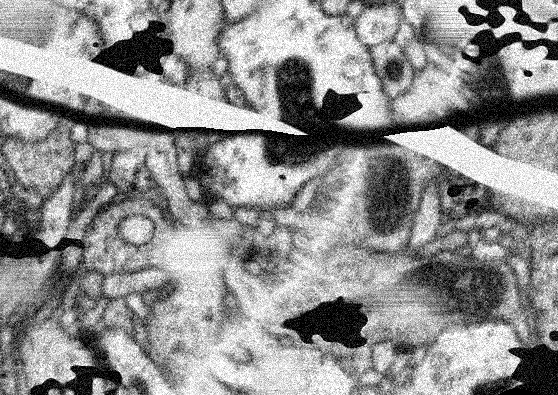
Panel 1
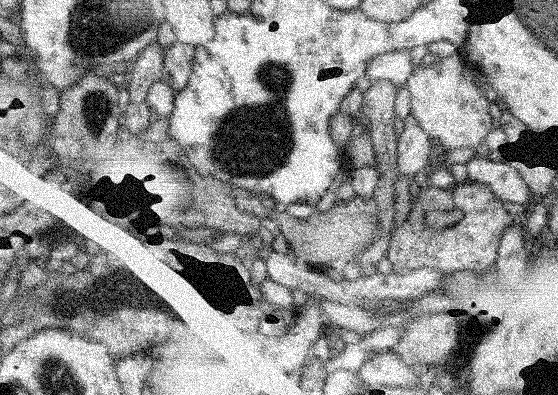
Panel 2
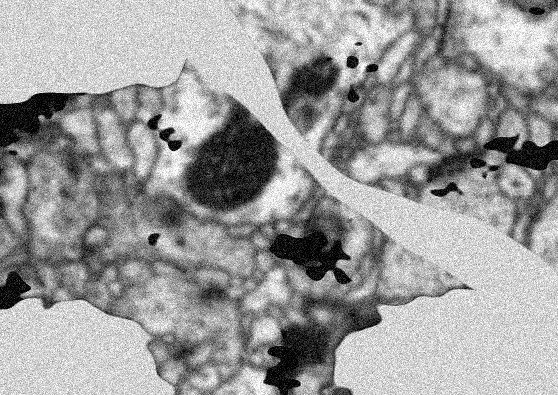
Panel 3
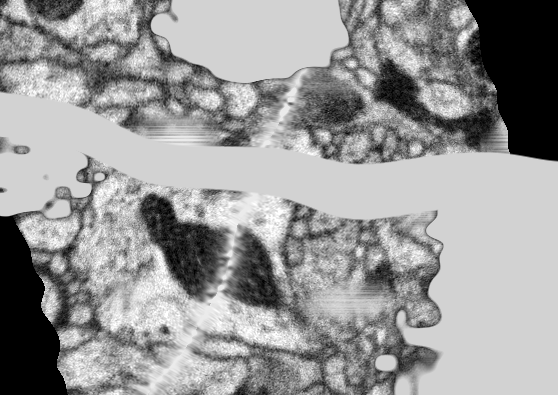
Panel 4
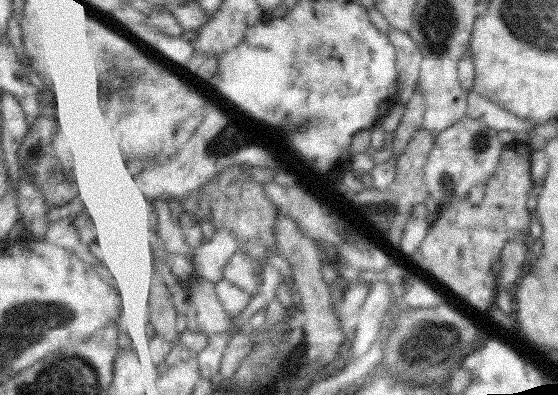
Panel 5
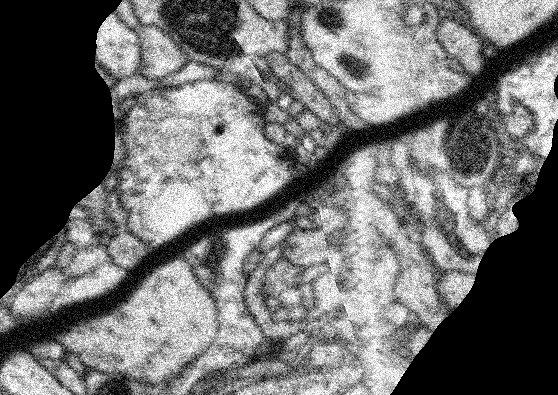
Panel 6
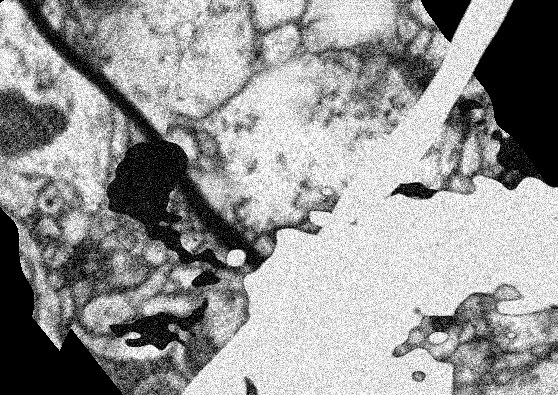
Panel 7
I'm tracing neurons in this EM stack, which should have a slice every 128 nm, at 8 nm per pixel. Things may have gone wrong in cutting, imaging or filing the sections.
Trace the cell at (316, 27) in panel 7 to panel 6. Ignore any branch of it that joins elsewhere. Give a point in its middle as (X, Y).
(129, 249)

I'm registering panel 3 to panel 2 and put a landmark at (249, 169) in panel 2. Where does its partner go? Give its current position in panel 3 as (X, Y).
(240, 192)

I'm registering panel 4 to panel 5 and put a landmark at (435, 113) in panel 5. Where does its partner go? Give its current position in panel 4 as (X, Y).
(155, 67)

